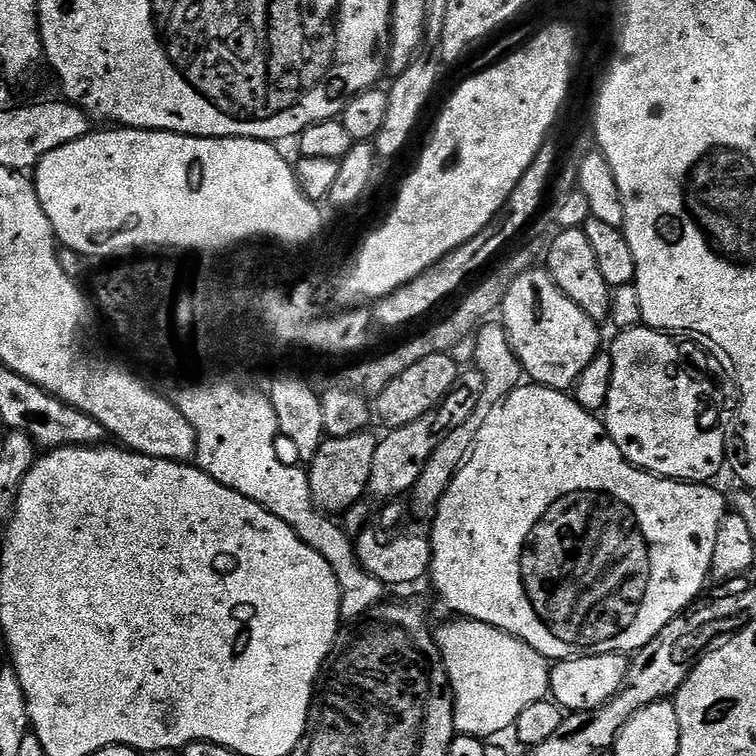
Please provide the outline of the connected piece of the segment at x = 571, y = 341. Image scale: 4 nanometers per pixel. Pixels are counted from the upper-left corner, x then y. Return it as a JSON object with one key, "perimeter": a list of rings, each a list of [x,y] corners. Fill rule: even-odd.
{"perimeter":[[[543,267],[529,268],[510,285],[504,296],[503,312],[502,325],[527,379],[546,388],[575,389],[583,371],[601,351],[597,321],[570,302]]]}

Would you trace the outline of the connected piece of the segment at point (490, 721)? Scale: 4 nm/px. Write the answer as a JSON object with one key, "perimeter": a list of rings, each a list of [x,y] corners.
{"perimeter":[[[467,618],[453,619],[453,624],[444,624],[434,632],[434,639],[436,645],[440,648],[440,657],[444,660],[444,668],[448,672],[448,683],[452,686],[452,698],[454,707],[452,713],[454,714],[454,722],[456,723],[456,732],[462,736],[478,736],[481,738],[496,738],[499,732],[504,732],[513,727],[518,718],[518,714],[522,714],[522,710],[526,710],[526,706],[530,706],[534,702],[545,699],[550,692],[550,674],[552,673],[550,661],[542,654],[538,654],[538,650],[534,650],[526,642],[519,640],[517,636],[511,636],[508,632],[504,632],[500,628],[495,628],[489,624],[483,624],[477,620],[469,620]]]}

